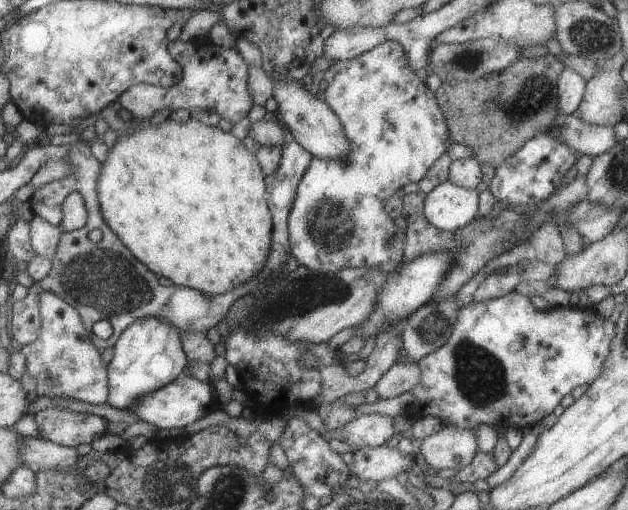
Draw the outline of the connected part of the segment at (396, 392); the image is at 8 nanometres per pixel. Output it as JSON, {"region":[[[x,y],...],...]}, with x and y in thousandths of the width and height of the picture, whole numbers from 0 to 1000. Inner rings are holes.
{"region":[[[653,706],[632,710],[597,753],[597,776],[605,782],[627,780],[666,757],[669,745],[672,745],[672,725],[666,710]]]}

